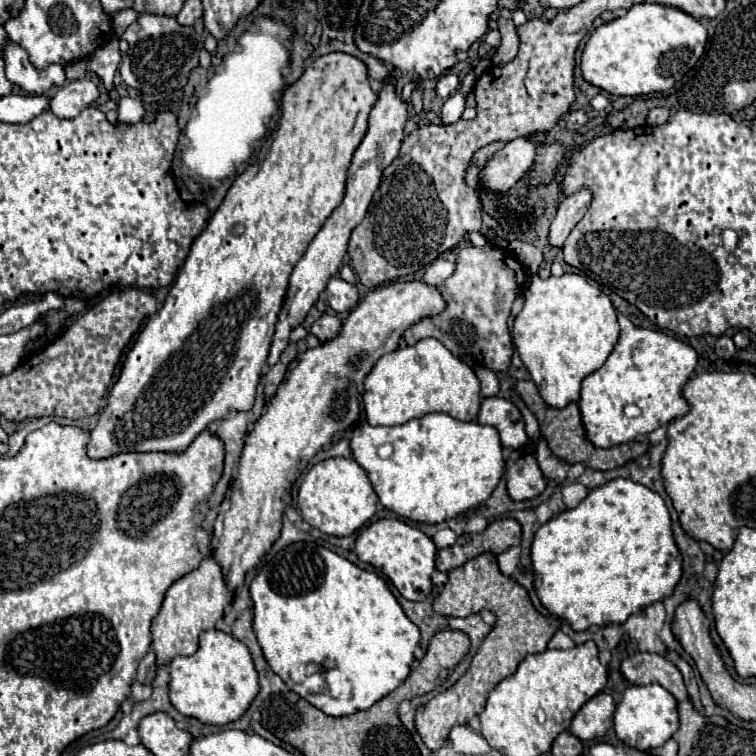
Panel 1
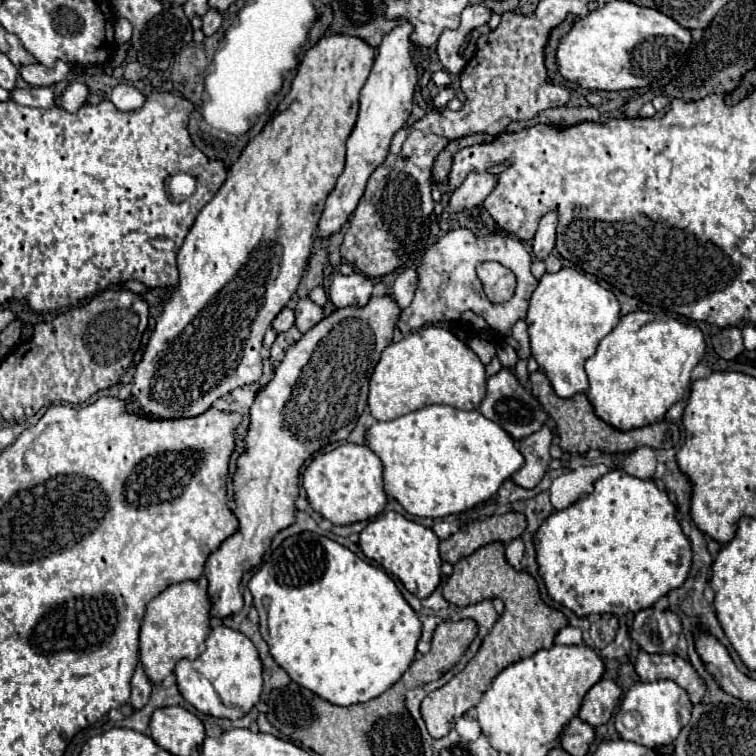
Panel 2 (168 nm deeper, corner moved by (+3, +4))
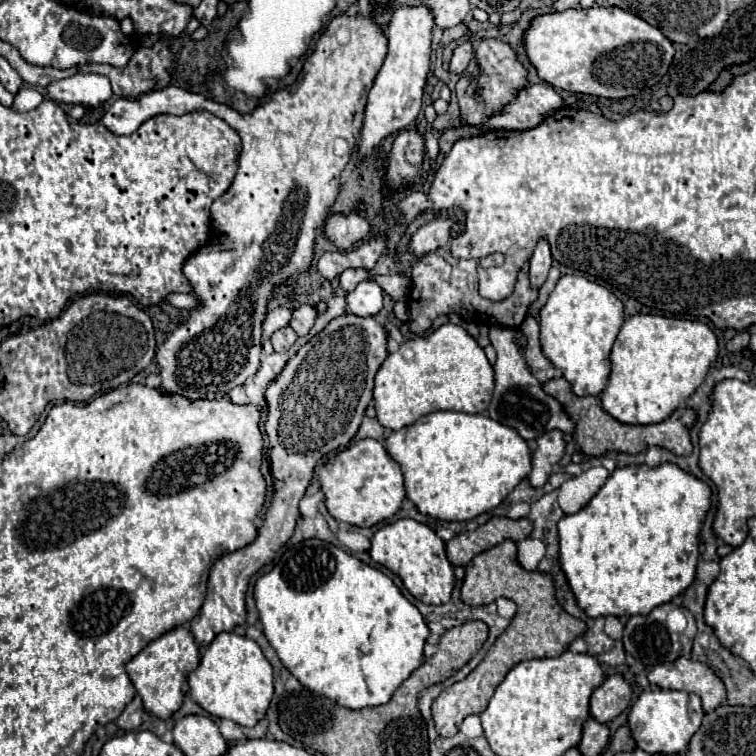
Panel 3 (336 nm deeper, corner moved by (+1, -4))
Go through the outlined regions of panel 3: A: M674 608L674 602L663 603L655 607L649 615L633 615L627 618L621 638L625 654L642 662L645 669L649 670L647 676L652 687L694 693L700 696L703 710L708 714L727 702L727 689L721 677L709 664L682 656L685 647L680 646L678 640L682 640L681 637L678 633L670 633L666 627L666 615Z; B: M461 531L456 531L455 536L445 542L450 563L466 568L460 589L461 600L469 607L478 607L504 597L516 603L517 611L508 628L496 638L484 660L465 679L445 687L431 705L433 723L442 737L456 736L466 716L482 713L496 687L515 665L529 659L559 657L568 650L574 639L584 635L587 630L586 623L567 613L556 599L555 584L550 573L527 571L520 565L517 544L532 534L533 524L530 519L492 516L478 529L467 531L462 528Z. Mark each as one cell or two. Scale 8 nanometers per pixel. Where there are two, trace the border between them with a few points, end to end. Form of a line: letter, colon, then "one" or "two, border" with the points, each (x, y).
A: two, border (681, 656), (672, 662), (661, 662), (648, 669)
B: two, border (516, 544), (511, 539), (506, 538), (490, 548), (479, 552), (465, 566)

